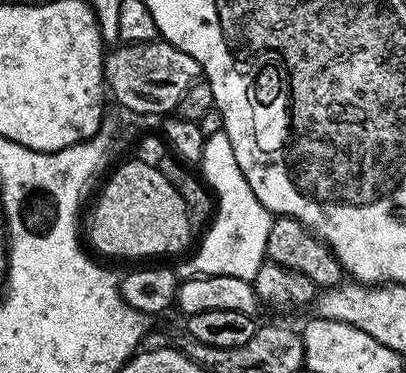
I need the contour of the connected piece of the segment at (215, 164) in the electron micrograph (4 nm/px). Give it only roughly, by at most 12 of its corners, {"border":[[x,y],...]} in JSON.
{"border":[[228,134],[205,138],[198,170],[216,219],[191,273],[251,282],[273,215]]}

